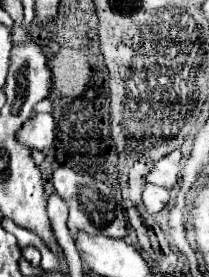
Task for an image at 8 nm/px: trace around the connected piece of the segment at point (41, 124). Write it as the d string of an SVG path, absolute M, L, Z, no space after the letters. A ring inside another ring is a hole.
M36 114L18 132L18 140L32 150L46 150L54 142L52 114Z

